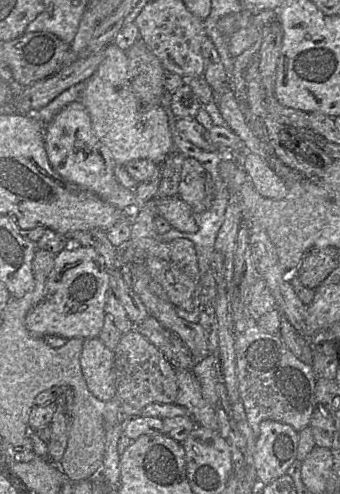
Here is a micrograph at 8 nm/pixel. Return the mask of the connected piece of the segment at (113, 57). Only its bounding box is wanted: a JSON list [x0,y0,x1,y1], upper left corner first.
[79,43,175,166]

